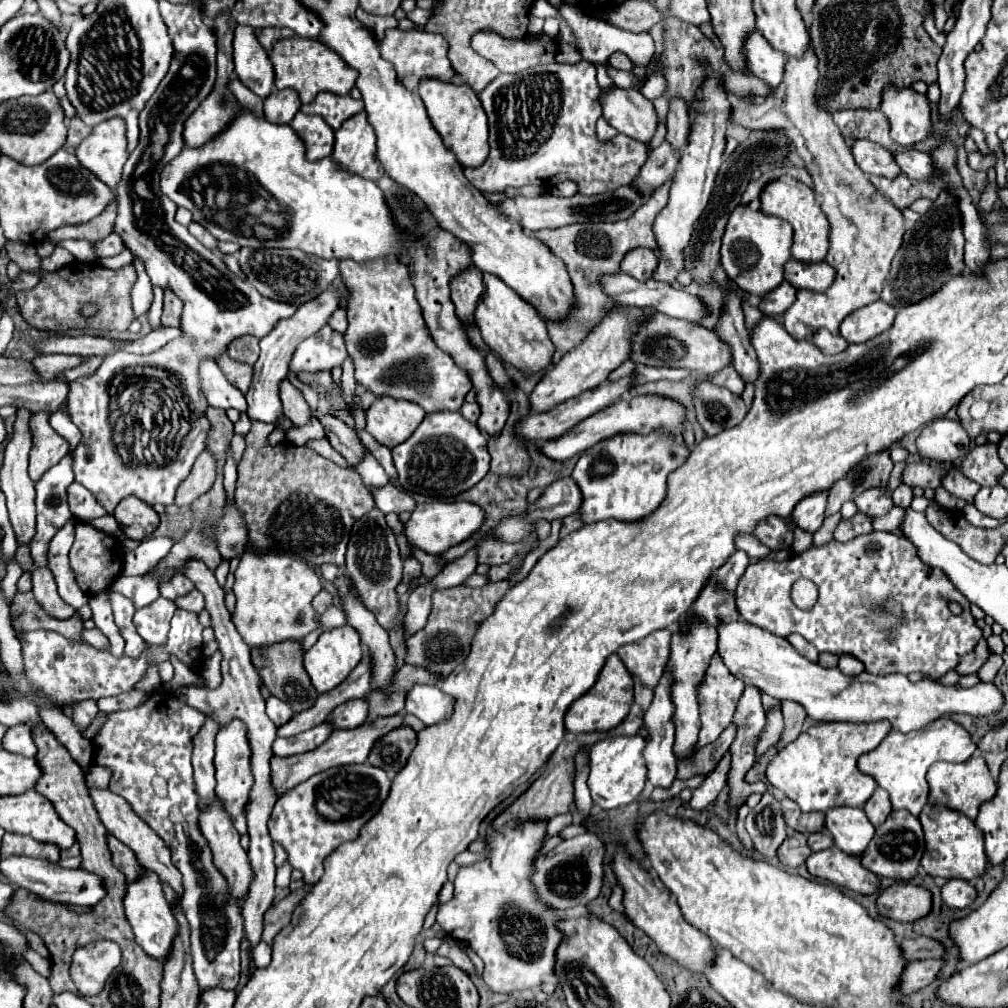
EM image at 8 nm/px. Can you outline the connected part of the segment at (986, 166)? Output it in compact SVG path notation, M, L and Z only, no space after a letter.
M981 152L969 154L969 166L971 166L973 170L983 170L983 172L987 172L987 170L995 168L995 164L997 164L997 158L995 158L993 154L989 154L989 156L985 156L985 154L981 154Z

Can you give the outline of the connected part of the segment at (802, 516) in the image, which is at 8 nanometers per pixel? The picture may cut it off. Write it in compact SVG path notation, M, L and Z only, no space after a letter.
M827 492L821 494L809 494L807 498L799 500L799 506L793 510L795 524L807 532L817 532L825 518L825 506L827 506Z

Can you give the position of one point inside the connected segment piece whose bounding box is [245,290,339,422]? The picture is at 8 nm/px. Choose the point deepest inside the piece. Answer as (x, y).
(276, 348)

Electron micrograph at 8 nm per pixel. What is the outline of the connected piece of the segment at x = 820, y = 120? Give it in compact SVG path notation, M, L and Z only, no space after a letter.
M809 50L799 60L787 58L783 82L767 98L757 102L735 98L733 104L735 122L741 126L787 130L791 144L797 148L797 154L803 158L805 168L813 178L815 198L821 202L821 210L827 214L831 224L829 254L825 262L837 270L835 282L825 292L797 290L795 304L783 314L785 330L797 340L811 338L819 328L839 334L839 324L847 314L879 300L891 260L899 250L905 232L903 214L891 204L889 198L879 194L863 170L855 166L851 148L845 144L831 114L817 106L817 80L817 56Z

